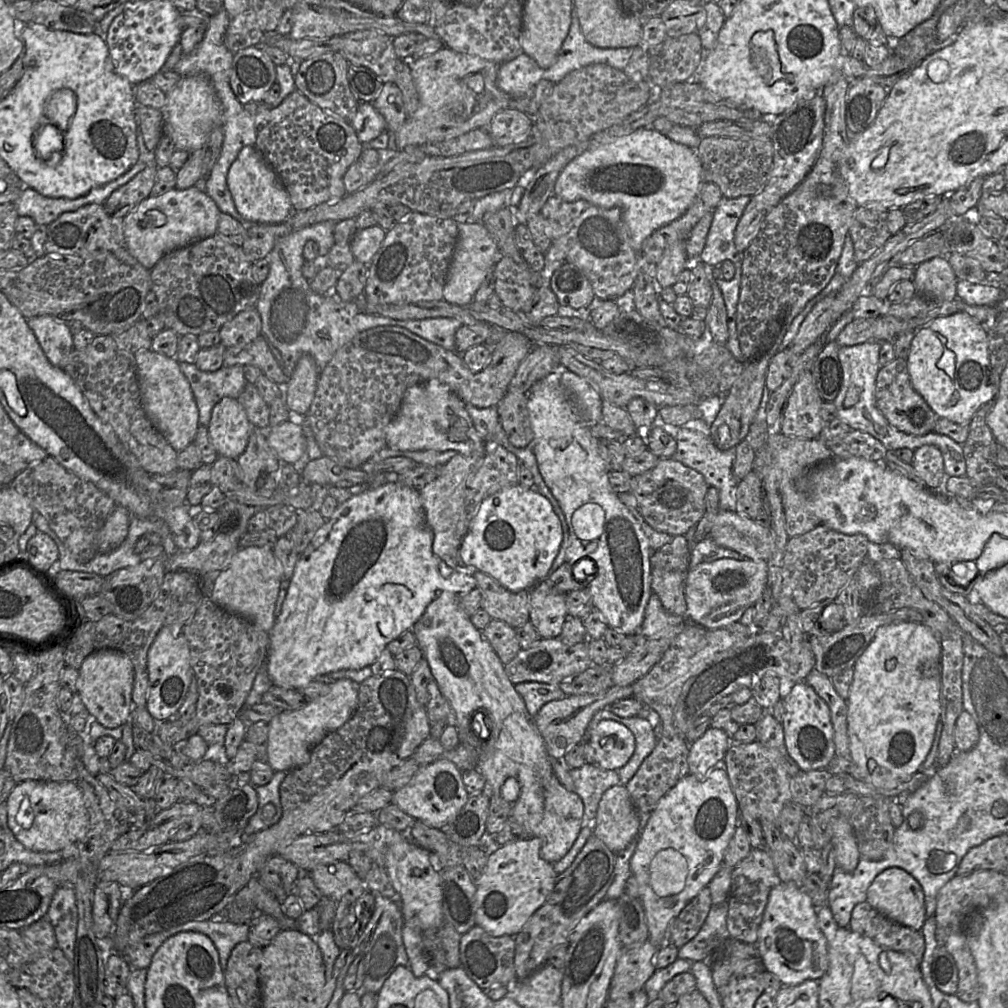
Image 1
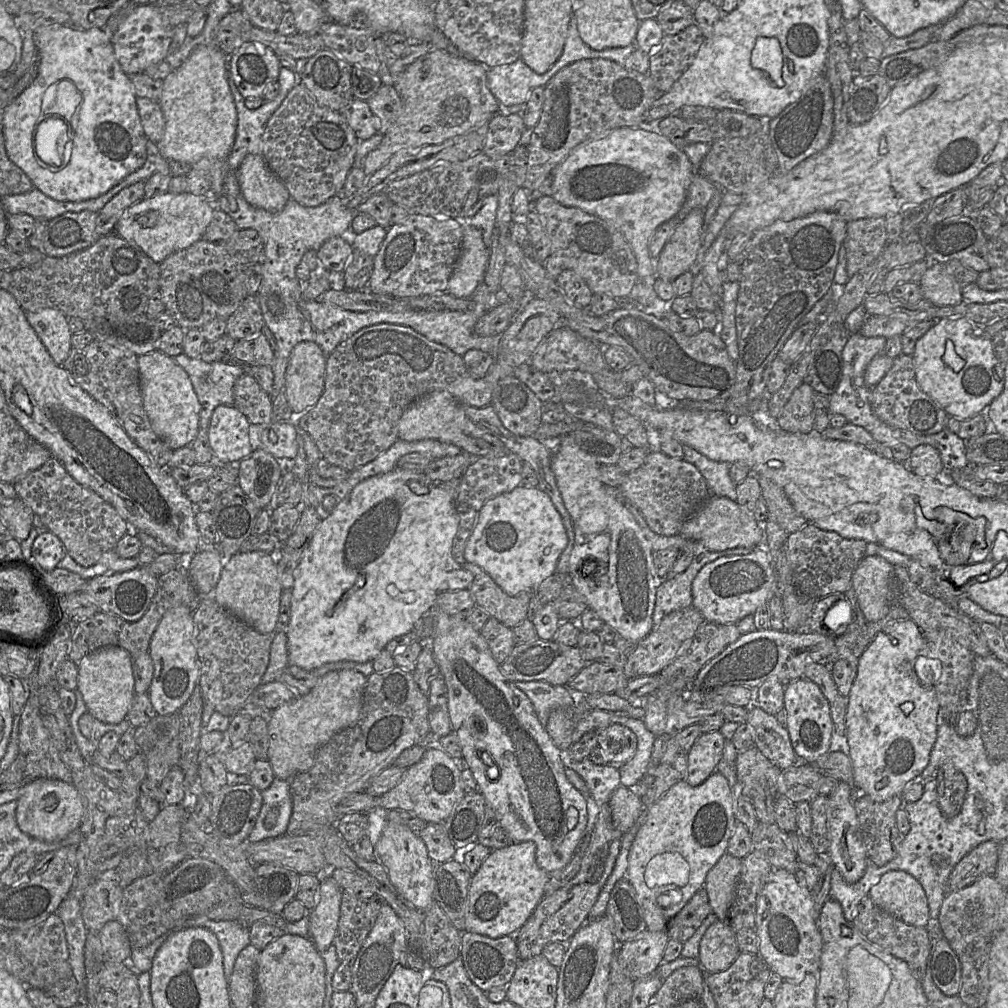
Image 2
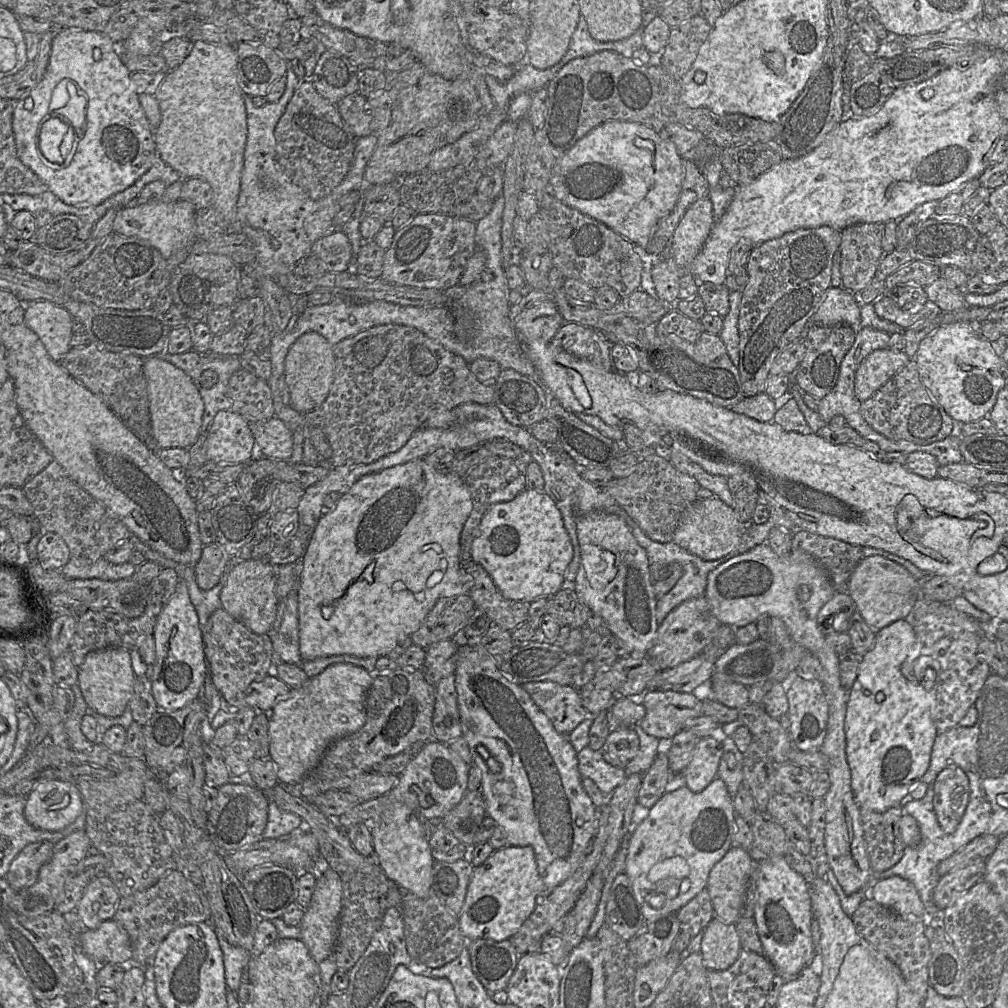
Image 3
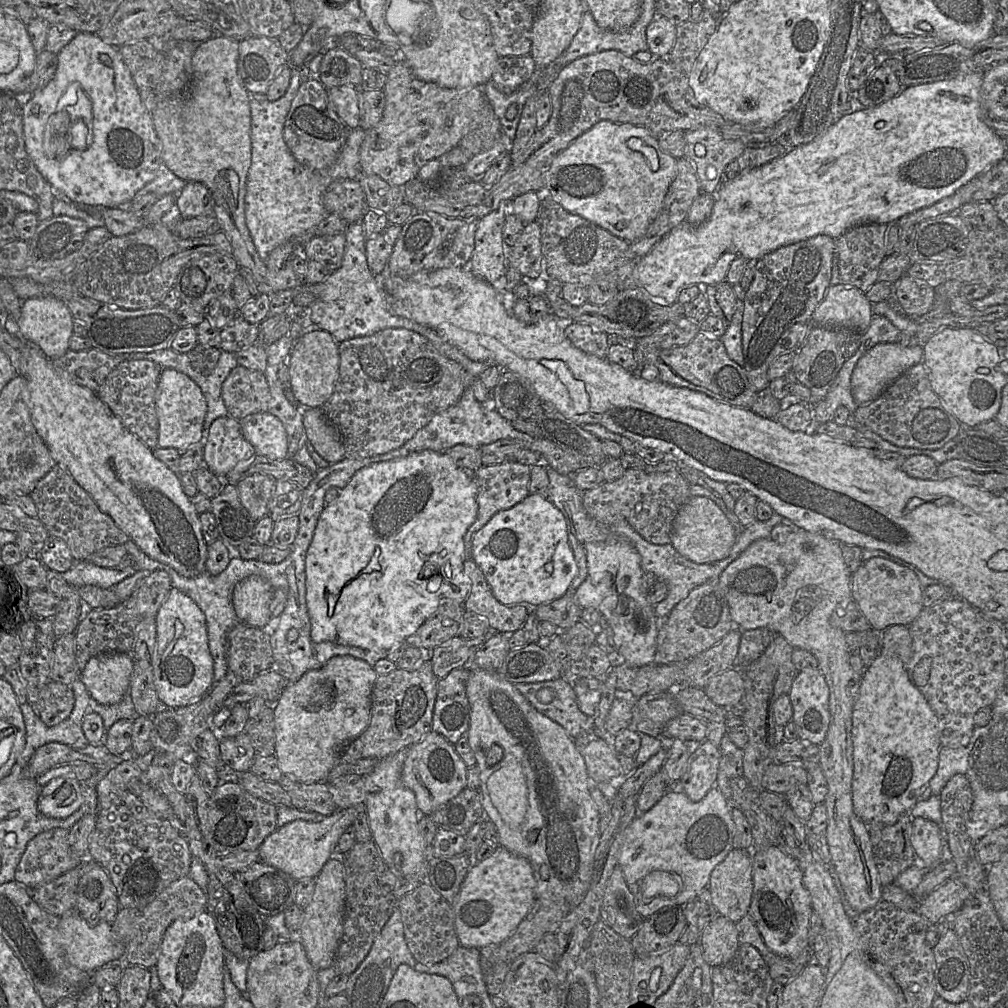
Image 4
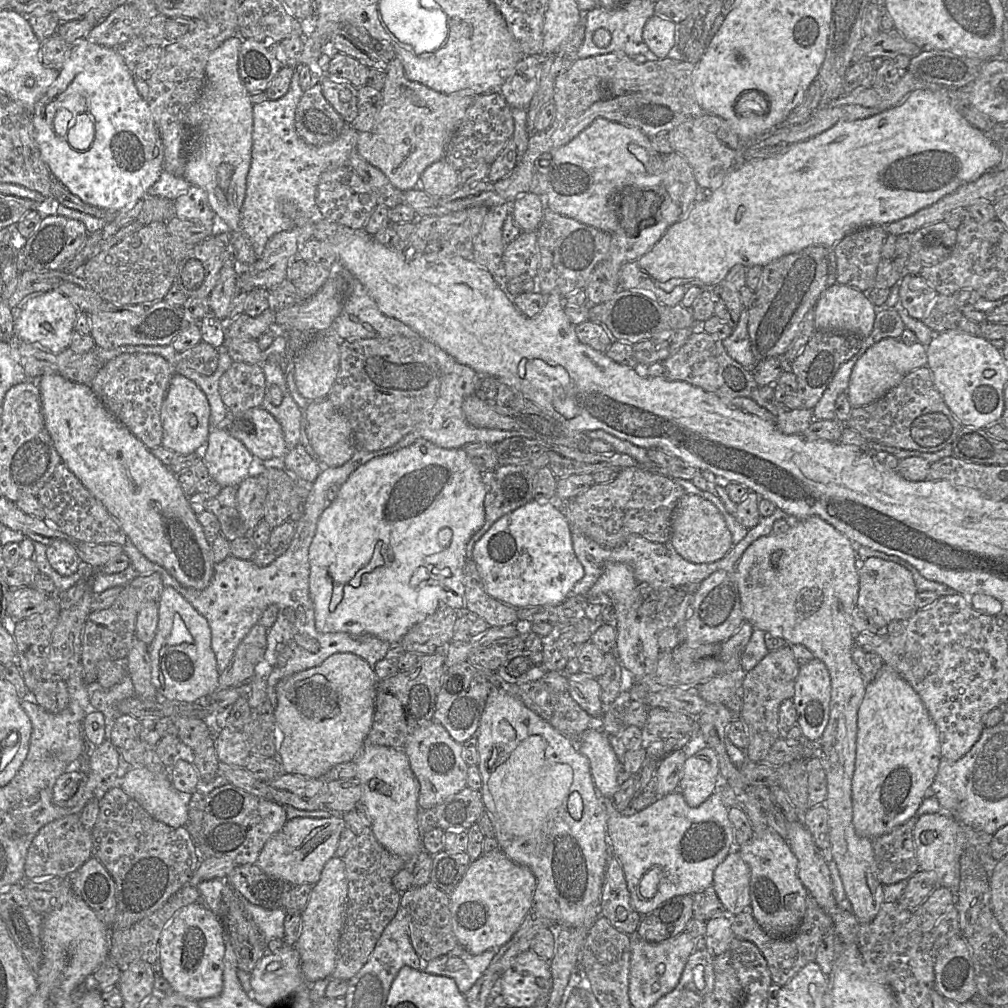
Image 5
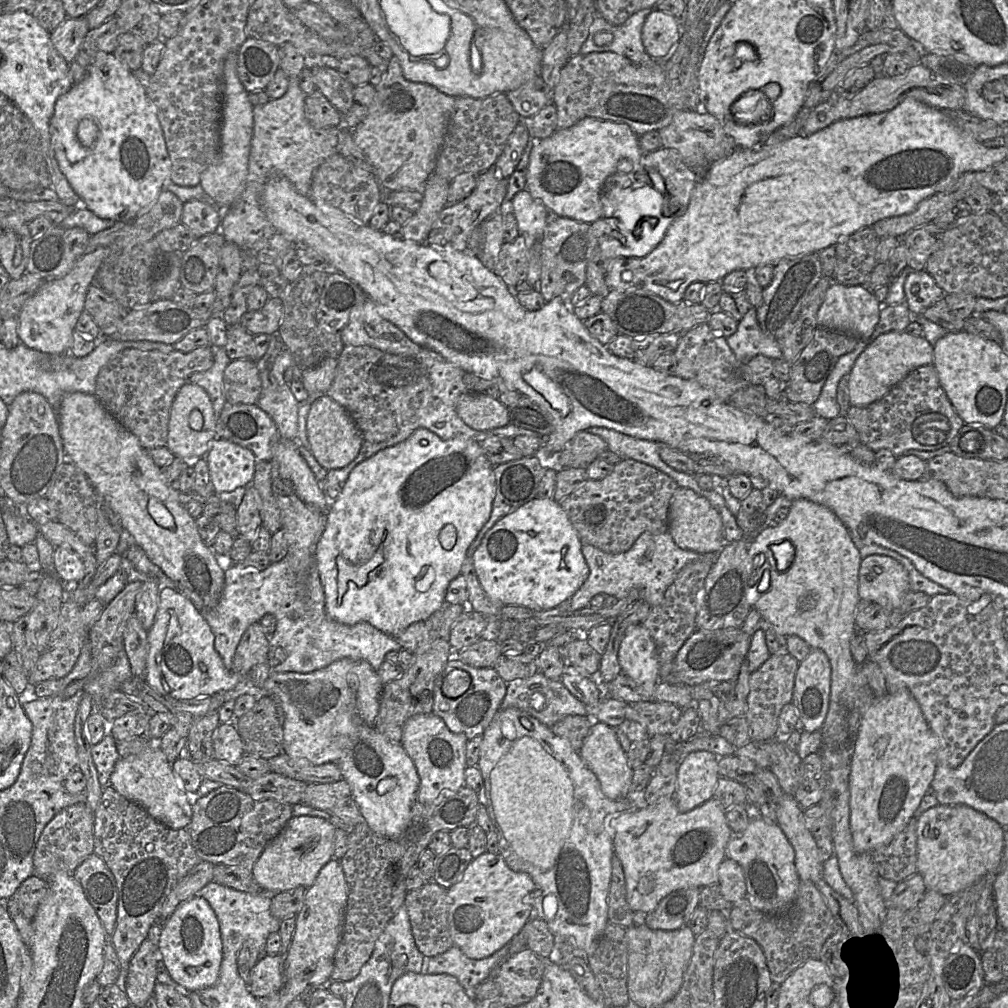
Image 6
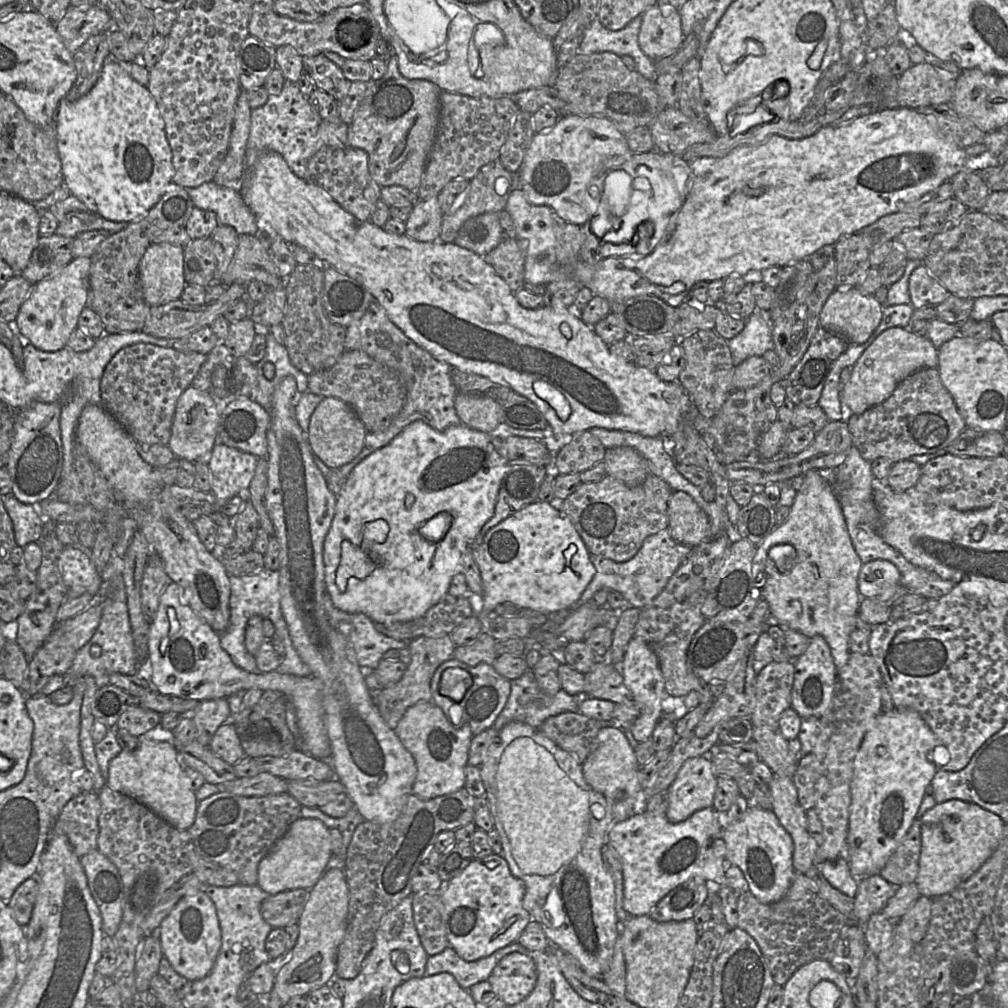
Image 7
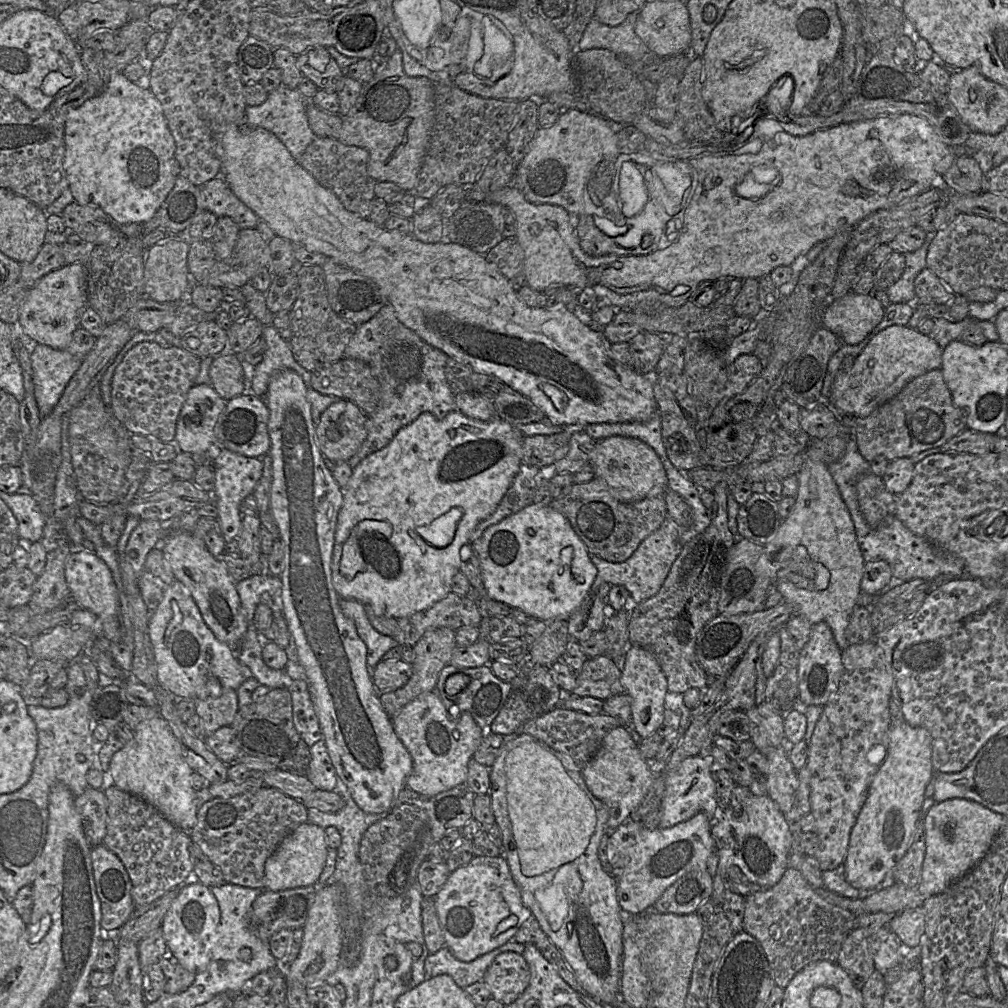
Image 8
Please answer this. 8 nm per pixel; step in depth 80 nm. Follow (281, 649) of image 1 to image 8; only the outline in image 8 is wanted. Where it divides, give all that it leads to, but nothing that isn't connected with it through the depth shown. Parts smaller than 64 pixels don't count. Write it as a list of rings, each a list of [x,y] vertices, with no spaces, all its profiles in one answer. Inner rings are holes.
[[[454,409],[445,418],[439,420],[429,412],[422,413],[412,423],[401,428],[393,439],[382,449],[368,455],[355,468],[342,489],[343,502],[338,513],[336,532],[331,560],[332,584],[342,599],[354,599],[363,605],[370,605],[376,615],[392,618],[402,618],[410,614],[430,608],[451,592],[452,578],[460,571],[460,549],[470,542],[470,536],[479,522],[489,517],[497,508],[507,489],[519,471],[522,462],[522,442],[525,437],[516,427],[494,417],[489,421],[469,418],[459,410]],[[452,508],[461,508],[462,517],[459,520],[452,542],[445,547],[434,547],[426,542],[416,531],[417,527],[427,526],[433,520],[447,513]]]

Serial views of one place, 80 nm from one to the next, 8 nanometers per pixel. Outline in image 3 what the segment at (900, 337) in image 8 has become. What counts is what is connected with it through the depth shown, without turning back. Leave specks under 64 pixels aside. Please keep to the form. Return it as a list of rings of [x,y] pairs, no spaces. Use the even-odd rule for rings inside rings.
[[[887,347],[872,351],[861,361],[855,373],[854,393],[857,399],[861,402],[869,399],[910,359],[903,350]]]

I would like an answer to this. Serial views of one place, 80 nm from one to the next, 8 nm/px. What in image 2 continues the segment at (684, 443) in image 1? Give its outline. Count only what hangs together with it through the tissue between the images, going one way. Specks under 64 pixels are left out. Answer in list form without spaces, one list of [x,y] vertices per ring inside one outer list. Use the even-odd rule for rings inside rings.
[[[689,446],[683,447],[683,459],[703,476],[712,495],[736,501],[736,485],[729,475],[730,464],[710,460]]]

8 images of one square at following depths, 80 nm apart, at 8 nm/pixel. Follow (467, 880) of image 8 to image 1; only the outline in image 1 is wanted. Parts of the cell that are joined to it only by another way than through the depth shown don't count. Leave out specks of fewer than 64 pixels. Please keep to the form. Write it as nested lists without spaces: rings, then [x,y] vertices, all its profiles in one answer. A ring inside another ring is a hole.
[[[530,837],[495,846],[488,855],[482,875],[474,881],[475,921],[489,935],[515,936],[553,890],[557,876],[552,863],[540,856],[541,840]]]

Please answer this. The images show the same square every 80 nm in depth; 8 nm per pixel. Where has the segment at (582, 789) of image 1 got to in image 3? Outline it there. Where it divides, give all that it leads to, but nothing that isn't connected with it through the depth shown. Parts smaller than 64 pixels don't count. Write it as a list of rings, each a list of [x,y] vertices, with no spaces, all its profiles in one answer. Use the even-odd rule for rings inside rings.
[[[586,746],[577,757],[581,776],[591,779],[605,796],[611,795],[626,778],[622,768],[614,767],[603,759],[601,750]]]

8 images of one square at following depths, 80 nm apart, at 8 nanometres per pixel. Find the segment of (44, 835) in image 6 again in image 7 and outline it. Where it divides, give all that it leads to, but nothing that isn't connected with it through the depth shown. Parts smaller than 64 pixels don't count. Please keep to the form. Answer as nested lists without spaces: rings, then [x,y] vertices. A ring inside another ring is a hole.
[[[82,792],[62,809],[51,833],[66,835],[75,854],[81,858],[97,849],[100,812],[99,792]]]

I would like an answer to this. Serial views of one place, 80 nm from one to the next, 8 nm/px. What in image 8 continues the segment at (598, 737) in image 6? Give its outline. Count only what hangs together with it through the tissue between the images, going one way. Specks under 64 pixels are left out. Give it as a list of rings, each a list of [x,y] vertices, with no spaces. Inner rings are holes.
[[[624,727],[614,728],[606,734],[599,750],[581,770],[581,774],[590,792],[608,809],[608,830],[616,829],[629,819],[656,776],[642,757],[638,745]]]

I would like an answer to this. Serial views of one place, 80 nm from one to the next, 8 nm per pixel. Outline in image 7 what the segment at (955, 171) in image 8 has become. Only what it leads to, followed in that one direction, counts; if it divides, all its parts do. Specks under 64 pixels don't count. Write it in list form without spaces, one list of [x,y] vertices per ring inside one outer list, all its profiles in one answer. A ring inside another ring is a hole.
[[[961,170],[947,181],[951,181],[955,197],[963,202],[968,210],[980,210],[990,194],[986,182],[974,171]]]

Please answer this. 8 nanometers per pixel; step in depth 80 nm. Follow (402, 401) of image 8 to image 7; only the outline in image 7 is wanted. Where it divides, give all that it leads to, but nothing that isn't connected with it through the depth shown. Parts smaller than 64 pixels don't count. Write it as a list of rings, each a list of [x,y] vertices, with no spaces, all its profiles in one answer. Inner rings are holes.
[[[373,301],[363,316],[346,327],[345,350],[360,350],[374,360],[395,370],[403,380],[407,394],[405,403],[389,426],[378,432],[367,432],[364,446],[351,462],[333,470],[347,477],[354,467],[374,451],[388,445],[406,426],[422,420],[436,431],[462,424],[454,400],[457,389],[451,378],[452,367],[434,358],[425,349],[409,339],[386,315],[384,308]]]

